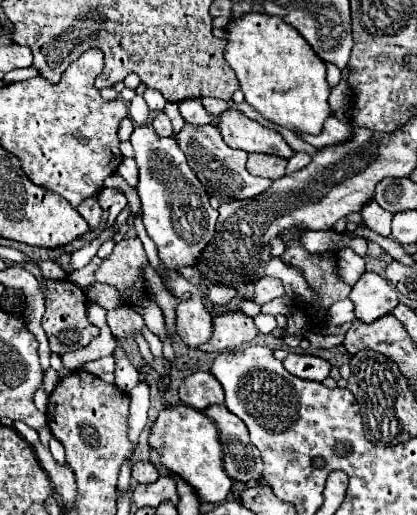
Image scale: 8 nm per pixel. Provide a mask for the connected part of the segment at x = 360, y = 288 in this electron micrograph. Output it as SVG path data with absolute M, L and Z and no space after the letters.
M365 272L355 282L349 298L355 304L355 316L367 324L385 314L391 314L397 306L397 292L375 272Z

